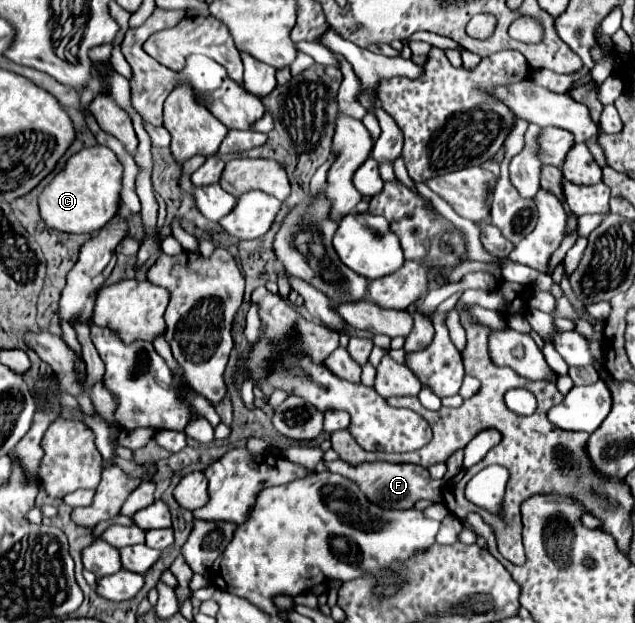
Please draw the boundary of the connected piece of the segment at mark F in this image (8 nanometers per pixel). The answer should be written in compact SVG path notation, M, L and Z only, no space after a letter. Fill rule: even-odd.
M333 461L333 463L325 463L329 471L339 473L347 479L351 479L353 483L357 483L357 487L365 493L365 497L381 507L381 509L413 509L417 501L421 499L433 499L435 491L437 491L437 501L441 501L441 481L431 479L429 471L419 467L419 465L409 465L409 463L387 463L387 461L375 461L375 463L361 463L361 465L351 465L347 461Z

